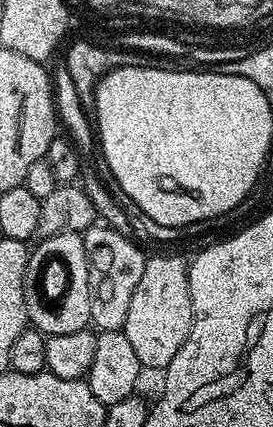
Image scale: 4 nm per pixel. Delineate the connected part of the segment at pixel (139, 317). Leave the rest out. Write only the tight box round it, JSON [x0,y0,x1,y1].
[122,255,192,369]

